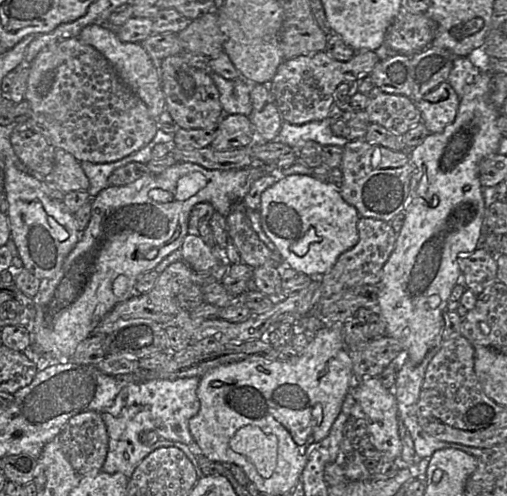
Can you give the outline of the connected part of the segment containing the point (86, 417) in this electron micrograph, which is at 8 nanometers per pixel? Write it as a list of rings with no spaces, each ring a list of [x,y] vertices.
[[[90,410],[74,415],[55,438],[78,475],[102,470],[108,452],[108,433],[98,412]]]

